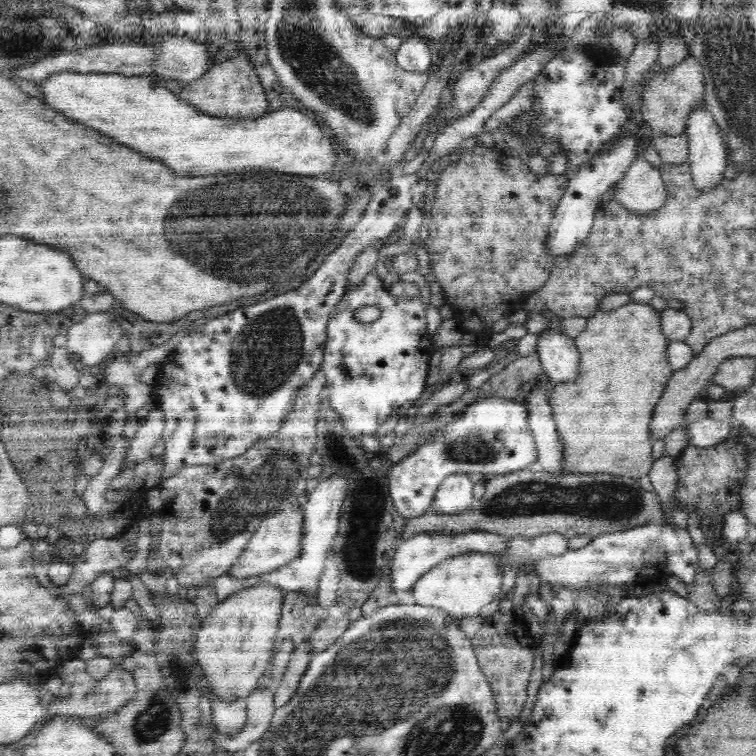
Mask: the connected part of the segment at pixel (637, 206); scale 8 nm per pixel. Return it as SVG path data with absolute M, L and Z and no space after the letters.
M638 156L614 186L613 198L632 214L648 214L664 206L668 192L658 168Z

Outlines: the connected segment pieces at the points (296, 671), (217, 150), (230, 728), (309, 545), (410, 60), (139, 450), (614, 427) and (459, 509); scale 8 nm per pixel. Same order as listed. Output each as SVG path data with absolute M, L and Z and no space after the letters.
M305 636L303 642L294 649L280 682L274 687L273 703L276 709L282 708L294 696L313 654L314 652L310 651L307 636Z
M55 73L39 85L45 93L45 102L50 107L67 118L82 122L84 126L112 136L116 142L130 146L152 160L164 162L176 174L230 174L252 168L268 168L304 176L318 176L332 172L332 166L338 162L338 148L334 146L326 130L310 114L296 108L282 107L272 114L266 114L264 118L215 117L200 112L166 87L152 82L152 78L146 75L128 77L120 74Z
M207 693L210 700L213 726L223 735L234 736L247 723L247 700L226 701Z
M330 478L326 482L320 482L316 488L308 495L308 502L304 507L304 524L302 534L302 547L300 554L292 559L288 564L272 570L266 574L258 574L250 578L242 578L238 580L229 574L224 574L216 578L216 597L218 600L224 600L226 597L232 596L234 593L257 585L258 583L270 583L279 586L283 591L300 592L312 598L318 597L318 584L320 584L320 576L324 572L324 562L332 551L333 543L336 537L336 530L338 530L338 516L340 516L340 506L342 500L346 496L346 480L342 478Z
M414 37L404 39L394 54L398 66L407 72L425 72L434 67L437 60L435 50L426 41Z
M157 407L150 409L147 417L141 421L135 437L129 441L125 463L135 464L152 457L152 448L163 438L164 413Z
M630 301L616 310L597 311L587 319L584 330L573 334L580 353L580 372L574 382L553 386L549 397L553 419L564 442L563 472L579 473L582 477L605 473L638 480L650 473L655 461L650 423L665 386L674 374L666 357L670 341L661 330L660 314L656 309L649 304Z
M466 474L448 475L434 493L430 512L450 516L466 513L475 503L473 486L472 480Z

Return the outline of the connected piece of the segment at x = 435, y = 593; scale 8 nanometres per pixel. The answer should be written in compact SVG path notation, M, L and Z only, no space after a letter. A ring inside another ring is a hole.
M478 553L474 555L462 554L444 560L444 562L432 567L415 582L412 588L415 603L424 607L430 606L441 609L443 612L459 619L479 616L482 608L486 607L500 594L502 570L497 563L500 557L502 557L502 554Z

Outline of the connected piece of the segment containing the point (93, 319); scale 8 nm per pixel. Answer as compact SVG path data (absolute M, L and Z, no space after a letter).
M95 312L87 314L80 322L74 323L65 333L67 343L64 346L69 354L78 362L86 366L96 366L112 359L114 346L125 337L124 327L114 319L114 316Z

